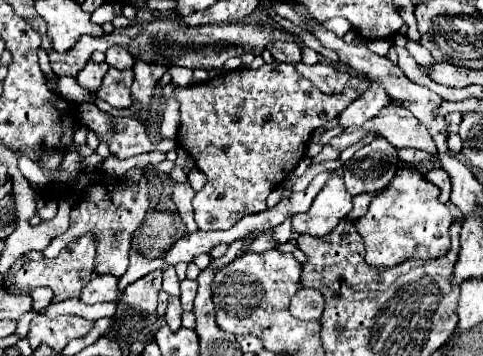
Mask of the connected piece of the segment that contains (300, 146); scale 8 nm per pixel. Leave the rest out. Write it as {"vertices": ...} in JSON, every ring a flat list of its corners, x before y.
{"vertices":[[263,64,259,70,237,70,237,72,221,72,215,78,205,82,195,82,187,88,181,88,173,82,165,84,159,98,159,108,153,112,153,120,159,124,169,100,169,94,179,102,181,124,177,130,177,142,187,150,195,166,207,176,207,184,195,194,195,222,199,230,225,230,237,224,241,216,255,214,267,210,267,196,275,190,295,166,305,158,311,134,333,120,339,112,343,112,355,98,359,98,367,90,367,82,359,78,351,78,347,88,341,94,325,96,319,88,315,88,307,78,303,78,291,64]]}

